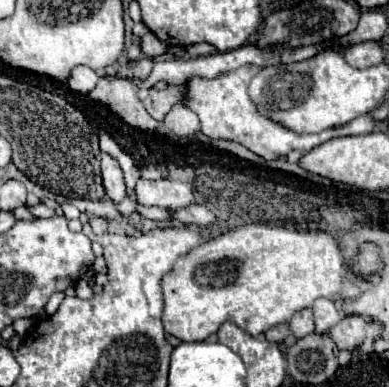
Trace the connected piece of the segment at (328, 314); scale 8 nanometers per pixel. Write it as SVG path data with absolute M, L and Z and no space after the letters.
M318 298L312 306L314 310L314 318L316 318L316 332L322 334L328 328L332 328L334 324L338 324L342 320L342 314L338 312L338 308L334 306L334 302L330 298Z

